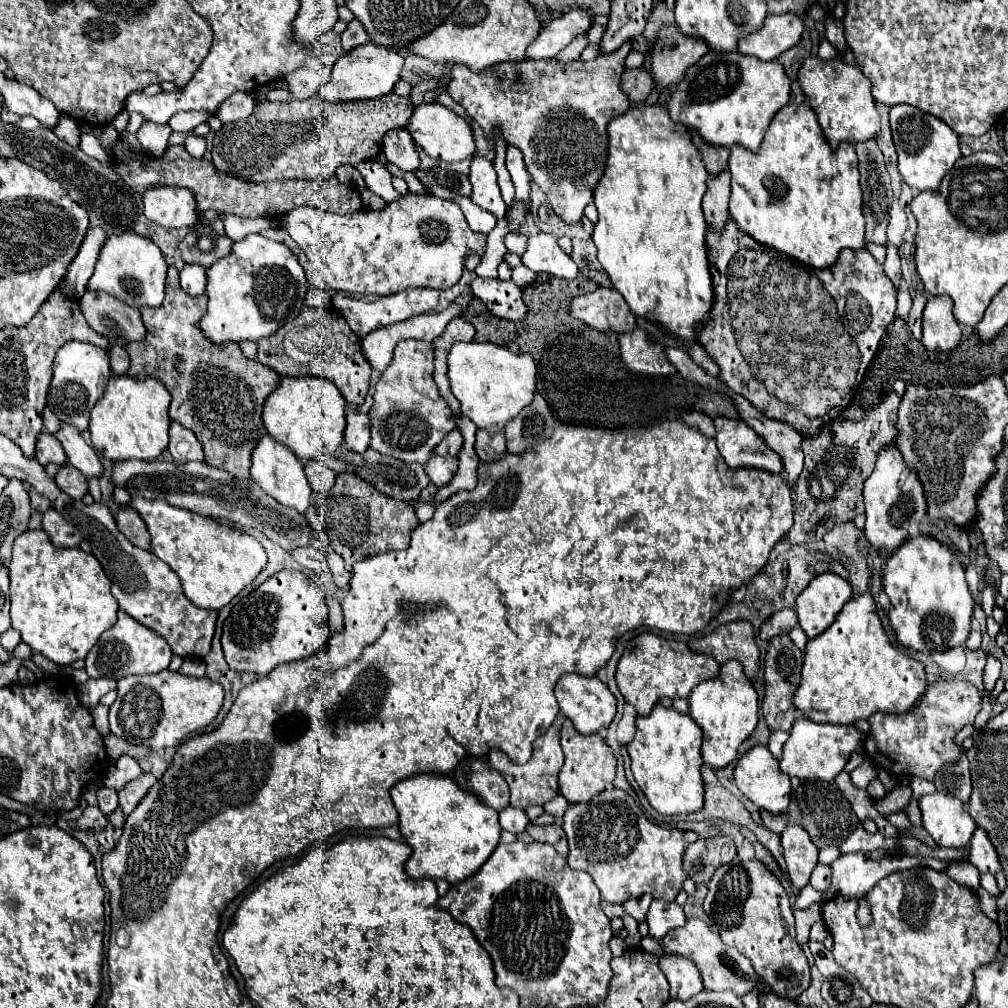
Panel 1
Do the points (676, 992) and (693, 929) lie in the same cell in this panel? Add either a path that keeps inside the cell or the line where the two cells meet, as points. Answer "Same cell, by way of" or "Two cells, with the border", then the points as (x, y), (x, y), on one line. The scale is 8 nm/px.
Two cells, with the border (665, 953), (691, 959), (701, 974), (704, 990)

